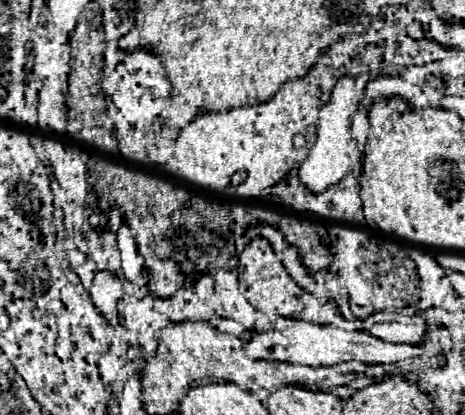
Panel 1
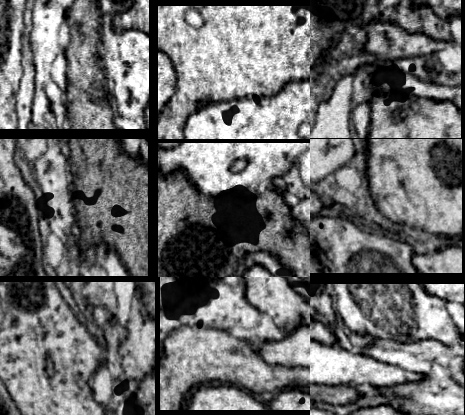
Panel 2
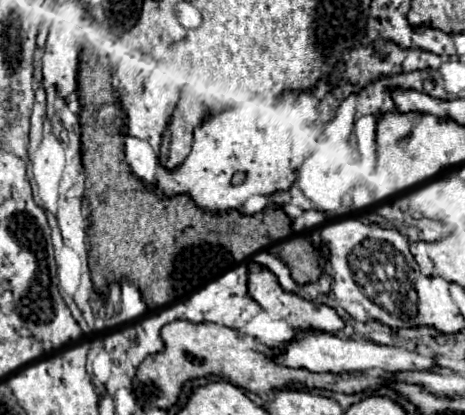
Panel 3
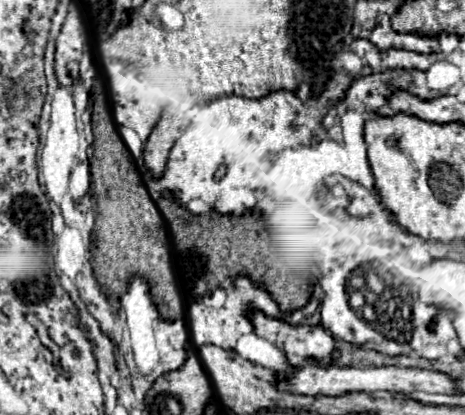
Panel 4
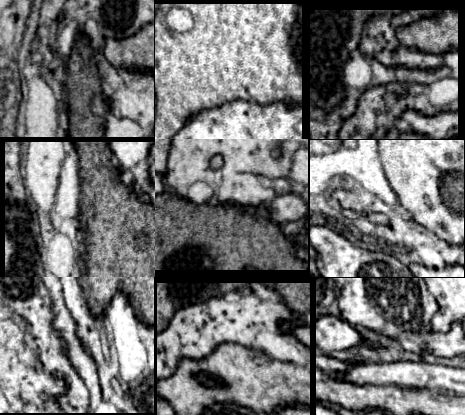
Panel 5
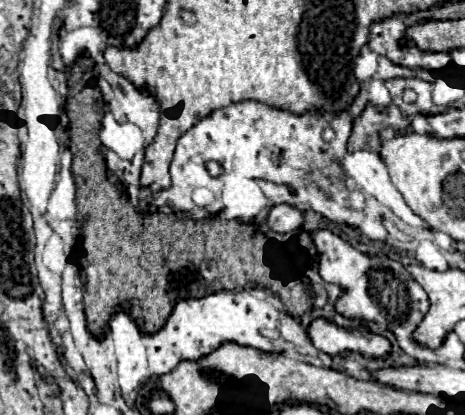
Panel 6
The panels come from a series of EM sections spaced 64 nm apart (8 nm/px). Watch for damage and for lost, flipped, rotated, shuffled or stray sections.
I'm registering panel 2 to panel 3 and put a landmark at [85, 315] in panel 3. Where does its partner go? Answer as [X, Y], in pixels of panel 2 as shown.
[74, 301]

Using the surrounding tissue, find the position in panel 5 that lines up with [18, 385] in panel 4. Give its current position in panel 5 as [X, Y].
[5, 383]

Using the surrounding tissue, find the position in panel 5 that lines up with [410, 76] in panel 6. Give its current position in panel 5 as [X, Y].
[402, 85]

